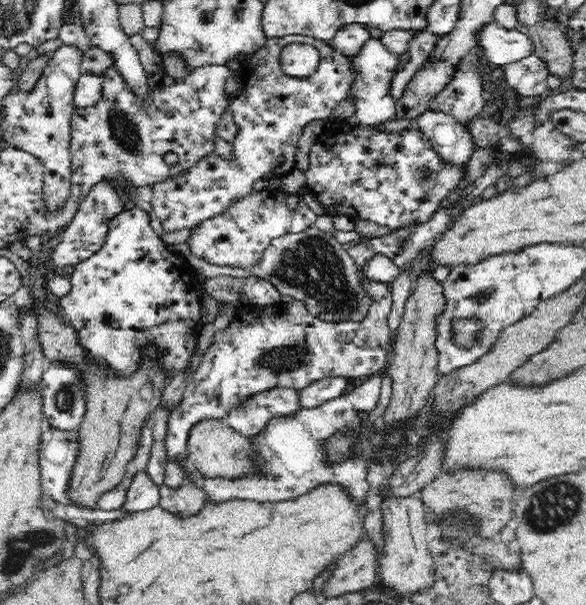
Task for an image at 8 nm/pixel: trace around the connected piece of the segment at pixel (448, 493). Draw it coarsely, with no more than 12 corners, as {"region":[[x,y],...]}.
{"region":[[483,465],[443,471],[421,490],[435,512],[463,508],[483,537],[514,519],[515,481]]}

